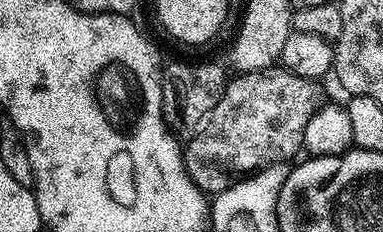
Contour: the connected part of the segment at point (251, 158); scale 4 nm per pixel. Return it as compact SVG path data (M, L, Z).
M275 65L266 71L235 74L227 82L210 118L206 120L201 130L189 136L185 144L186 171L194 184L203 193L217 193L228 189L239 179L261 171L263 167L290 161L297 151L303 150L304 129L308 126L308 121L312 121L312 113L316 113L318 108L323 106L324 98L322 99L322 91L318 87L321 86L315 80L296 77L296 73L287 71L281 65Z

